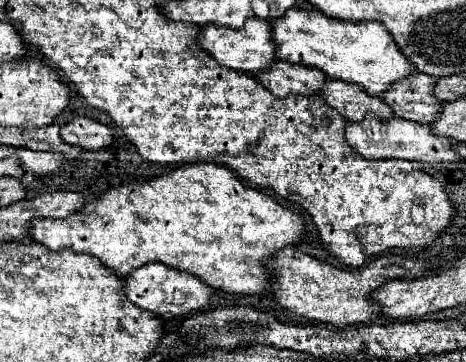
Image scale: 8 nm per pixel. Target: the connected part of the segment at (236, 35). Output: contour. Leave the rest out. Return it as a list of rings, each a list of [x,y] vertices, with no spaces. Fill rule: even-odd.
[[[248,19],[242,29],[222,27],[222,25],[204,25],[204,33],[198,37],[200,47],[204,47],[220,65],[244,71],[250,75],[258,75],[260,71],[272,67],[276,63],[276,43],[272,37],[272,25],[266,19]]]

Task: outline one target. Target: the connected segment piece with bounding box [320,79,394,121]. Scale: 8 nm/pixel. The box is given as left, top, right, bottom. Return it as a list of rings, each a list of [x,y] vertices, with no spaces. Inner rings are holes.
[[[328,79],[320,95],[348,121],[362,121],[368,113],[380,117],[382,121],[394,117],[392,109],[382,99],[368,95],[360,85],[350,85],[340,79]]]

